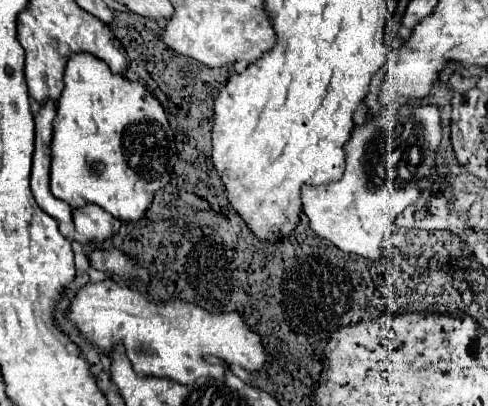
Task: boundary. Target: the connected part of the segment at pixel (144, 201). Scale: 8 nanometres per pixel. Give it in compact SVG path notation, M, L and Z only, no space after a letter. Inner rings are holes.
M71 54L63 84L53 120L51 194L73 208L83 206L73 210L73 240L79 244L101 244L119 230L119 220L139 220L153 194L169 182L177 162L175 136L157 98L143 84L113 74L93 54ZM95 164L103 170L91 172Z

